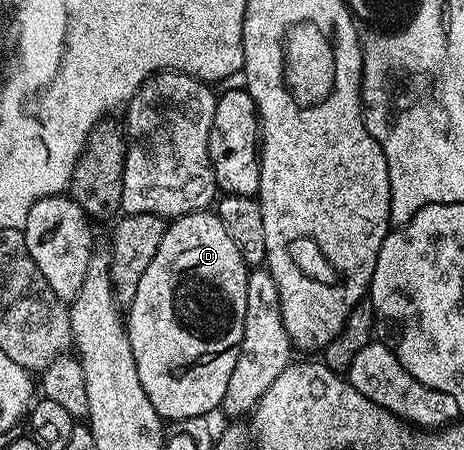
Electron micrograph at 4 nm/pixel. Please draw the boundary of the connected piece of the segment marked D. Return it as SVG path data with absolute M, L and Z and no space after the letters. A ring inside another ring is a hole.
M213 210L193 211L173 220L164 233L164 241L160 241L160 249L156 249L156 257L152 257L152 265L144 269L144 277L140 277L140 285L136 285L136 297L128 305L128 314L124 322L128 341L132 345L132 357L136 357L136 373L140 373L140 385L144 385L144 393L148 393L148 401L152 401L152 409L163 421L177 421L188 417L206 417L209 411L218 411L224 401L224 393L228 389L228 381L232 377L232 369L236 369L236 357L240 357L240 341L244 337L244 309L248 309L248 277L250 271L240 257L240 249L236 249L236 241L228 237L228 229L220 221Z

